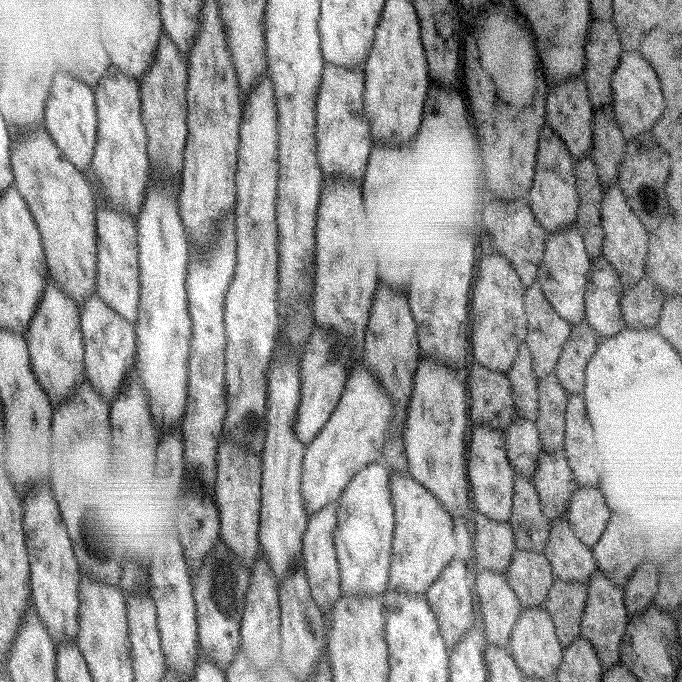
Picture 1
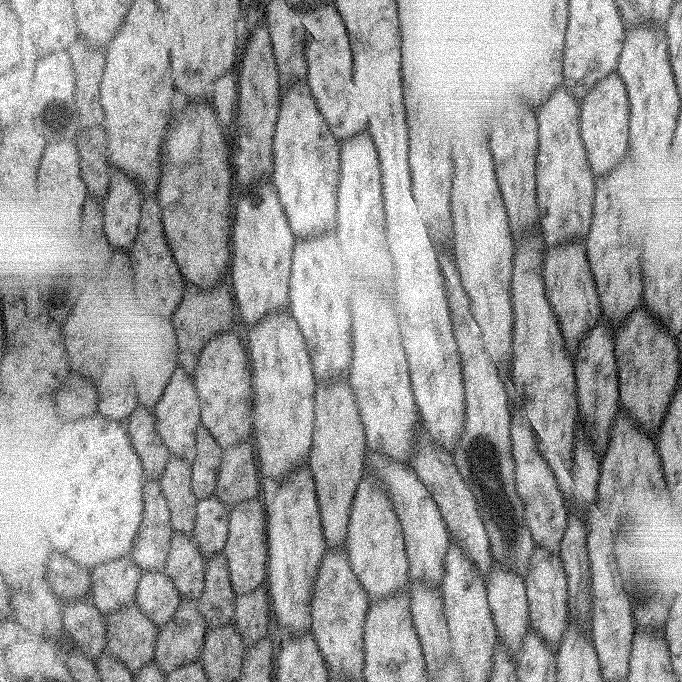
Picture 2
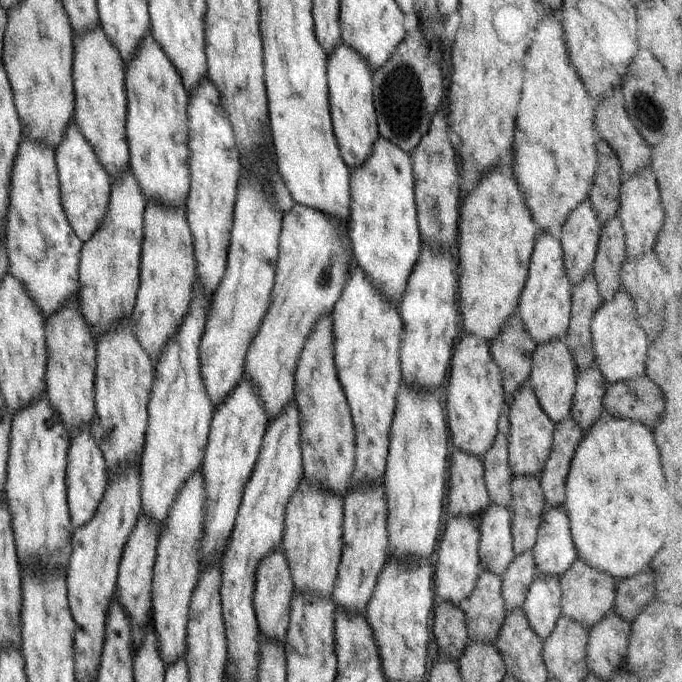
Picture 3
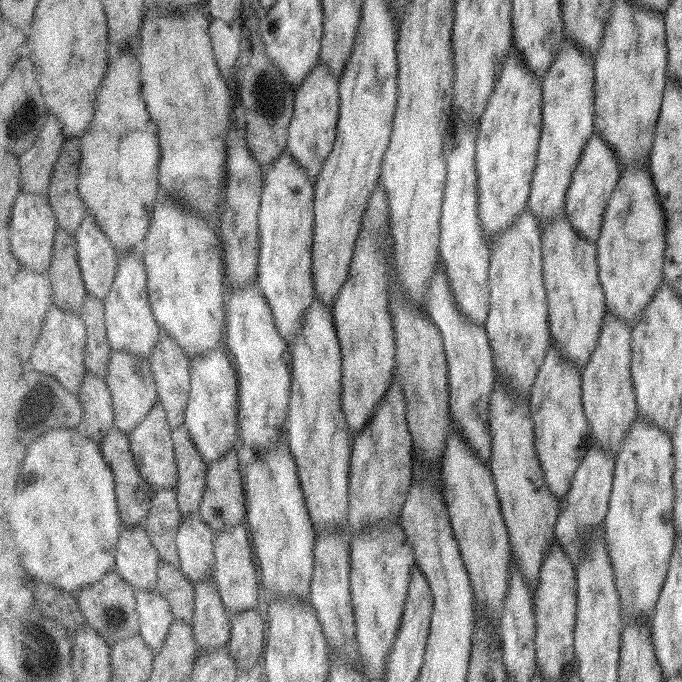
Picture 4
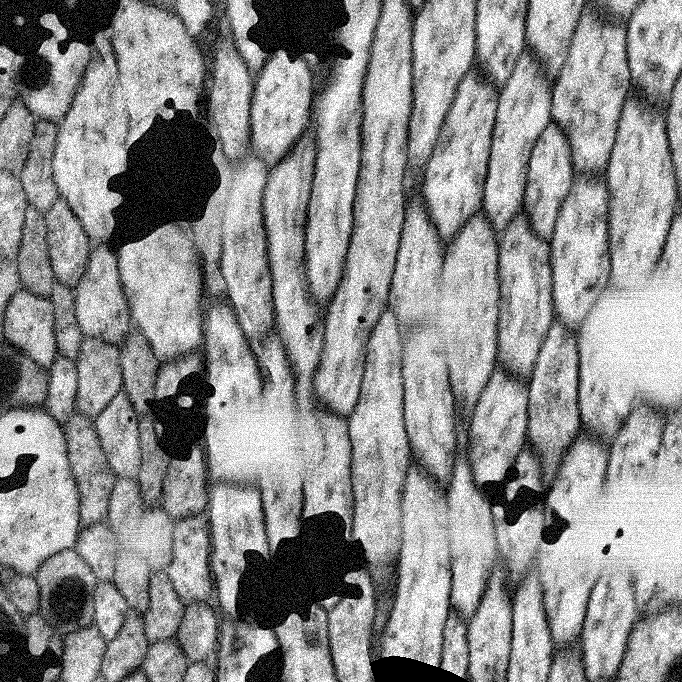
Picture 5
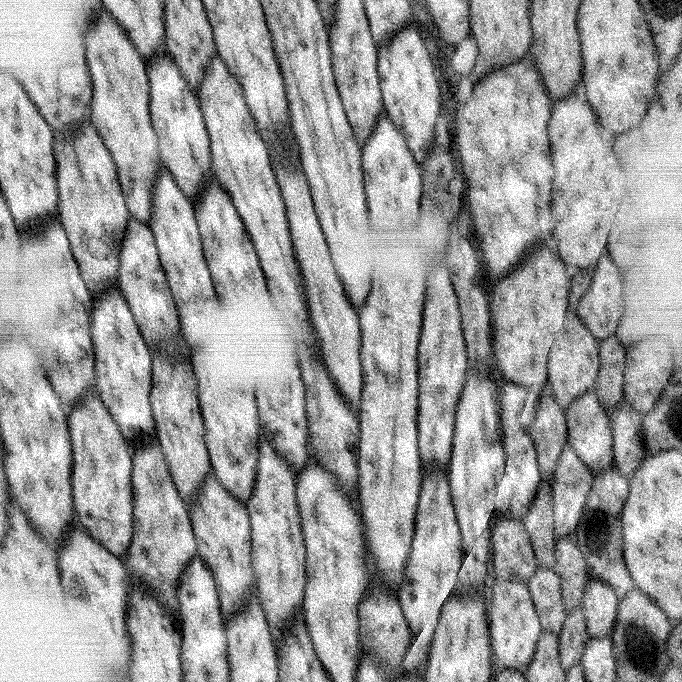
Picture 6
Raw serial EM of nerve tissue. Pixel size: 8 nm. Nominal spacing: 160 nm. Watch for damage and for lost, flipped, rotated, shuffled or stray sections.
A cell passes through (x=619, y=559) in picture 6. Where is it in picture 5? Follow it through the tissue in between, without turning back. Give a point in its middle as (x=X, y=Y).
(x=97, y=481)

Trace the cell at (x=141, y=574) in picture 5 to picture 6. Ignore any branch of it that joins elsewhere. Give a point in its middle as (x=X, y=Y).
(x=572, y=639)

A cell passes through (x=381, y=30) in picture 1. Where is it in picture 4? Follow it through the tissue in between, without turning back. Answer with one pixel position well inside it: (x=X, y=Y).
(x=287, y=209)

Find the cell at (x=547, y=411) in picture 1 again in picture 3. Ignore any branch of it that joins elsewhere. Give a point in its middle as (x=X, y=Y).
(x=525, y=507)

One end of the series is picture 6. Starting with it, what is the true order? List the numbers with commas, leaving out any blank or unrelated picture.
6, 5, 4, 3, 2, 1

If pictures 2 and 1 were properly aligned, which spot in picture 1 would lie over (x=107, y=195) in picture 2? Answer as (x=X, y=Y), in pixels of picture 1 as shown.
(x=595, y=130)

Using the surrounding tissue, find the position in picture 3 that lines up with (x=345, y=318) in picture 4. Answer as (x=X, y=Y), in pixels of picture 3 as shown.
(x=331, y=335)

